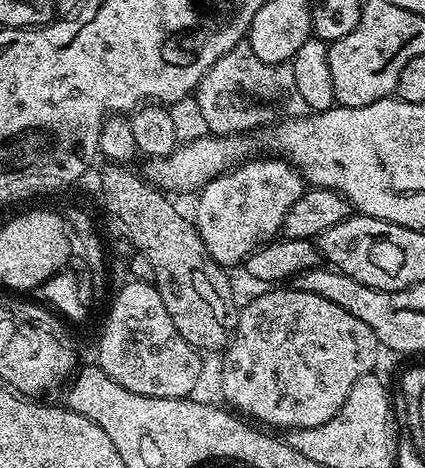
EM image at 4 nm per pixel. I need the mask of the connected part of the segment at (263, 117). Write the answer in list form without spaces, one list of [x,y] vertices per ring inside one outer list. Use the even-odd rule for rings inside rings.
[[[250,42],[229,49],[201,77],[193,92],[193,100],[199,106],[206,130],[212,135],[241,135],[255,133],[278,123],[281,119],[296,119],[308,114],[305,100],[297,89],[290,62],[266,63],[253,53]]]

